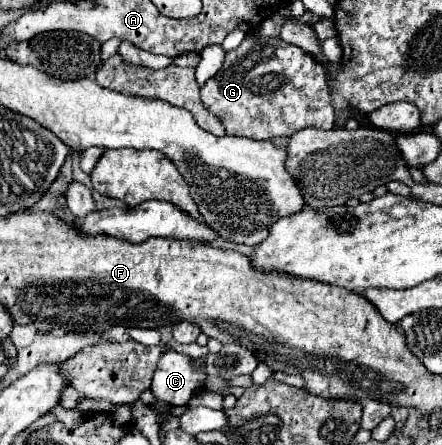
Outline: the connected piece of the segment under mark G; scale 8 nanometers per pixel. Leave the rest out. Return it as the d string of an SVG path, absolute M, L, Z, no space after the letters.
M247 35L237 49L227 51L221 71L201 87L201 101L205 109L211 111L223 123L227 135L243 135L259 141L273 137L289 137L293 135L293 131L305 127L331 129L335 123L335 113L331 107L329 85L323 65L315 61L313 55L305 53L297 45L283 43L279 37L261 39Z

